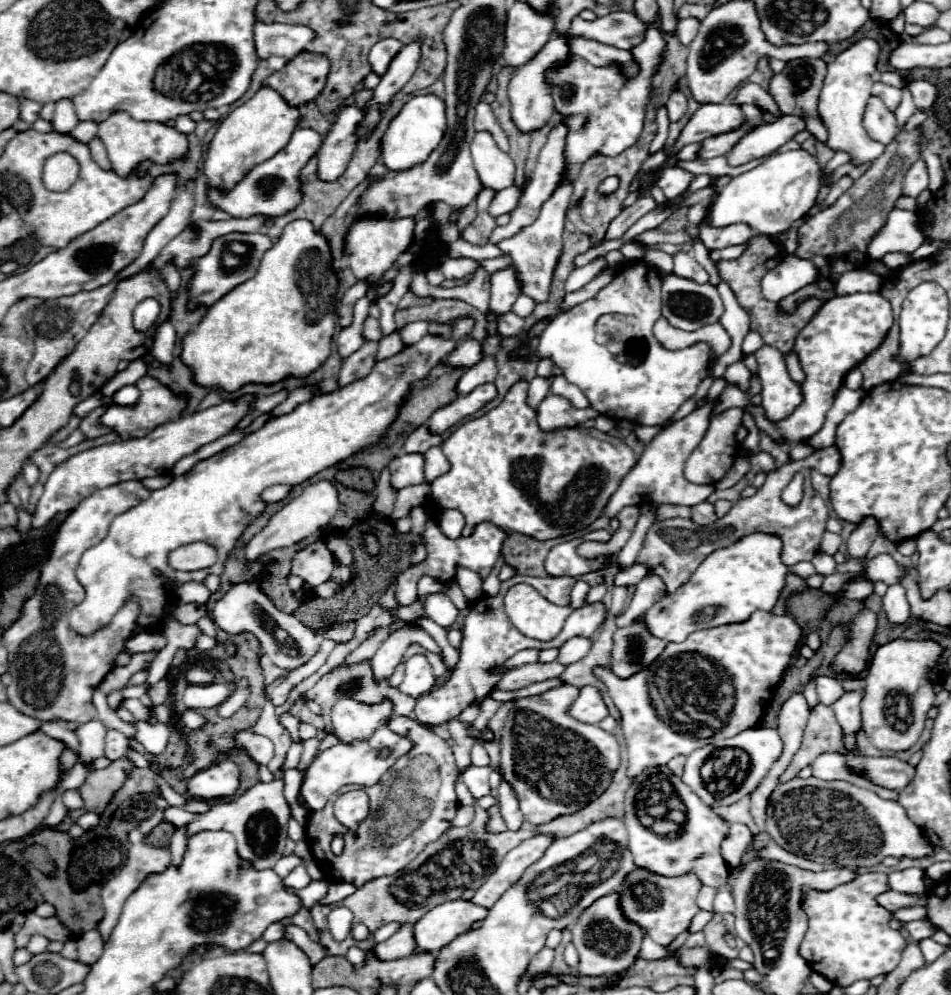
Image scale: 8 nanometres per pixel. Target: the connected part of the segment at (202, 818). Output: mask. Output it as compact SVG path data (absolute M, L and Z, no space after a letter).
M276 779L272 783L258 783L230 803L214 803L208 813L188 813L188 811L170 807L166 809L166 819L170 819L176 827L186 825L190 835L202 829L230 831L236 837L240 857L252 861L256 869L268 869L268 867L274 867L276 861L282 857L284 845L288 839L286 823L290 817L290 807L284 799L282 789L284 789L282 779Z

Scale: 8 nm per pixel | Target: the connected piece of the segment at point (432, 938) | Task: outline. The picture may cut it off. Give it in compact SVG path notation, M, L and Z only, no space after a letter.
M464 899L448 901L434 907L420 921L414 923L418 951L436 953L454 937L466 933L472 923L486 919L486 913L488 909Z

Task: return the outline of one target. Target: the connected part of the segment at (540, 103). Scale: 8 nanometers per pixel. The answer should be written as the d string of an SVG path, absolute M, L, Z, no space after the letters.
M552 37L532 61L528 61L526 65L522 65L520 69L514 71L514 77L508 83L508 99L510 99L510 117L512 117L512 121L520 133L532 133L532 131L538 131L538 129L548 125L550 115L554 111L554 103L550 97L552 89L544 79L544 71L550 65L554 65L556 61L566 61L570 55L572 53L568 49L566 39L564 37Z

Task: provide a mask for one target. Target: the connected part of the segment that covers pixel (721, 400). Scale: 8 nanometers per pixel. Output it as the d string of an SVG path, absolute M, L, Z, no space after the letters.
M880 293L836 295L820 307L820 311L800 331L800 335L796 339L794 351L800 357L802 369L806 373L806 381L802 383L804 401L790 417L786 417L782 421L770 421L766 417L766 413L762 413L762 407L754 405L750 401L750 395L742 393L742 389L734 389L734 385L726 385L726 389L718 397L718 405L714 405L714 413L710 413L710 417L718 415L726 403L728 407L740 407L740 409L748 411L754 417L756 427L762 433L770 435L772 441L776 441L776 443L806 441L814 433L818 433L818 429L822 427L822 421L824 421L830 405L834 403L834 395L842 387L844 377L854 367L858 367L858 361L862 361L862 357L868 357L874 349L878 349L878 345L884 341L890 327L892 327L892 307Z

